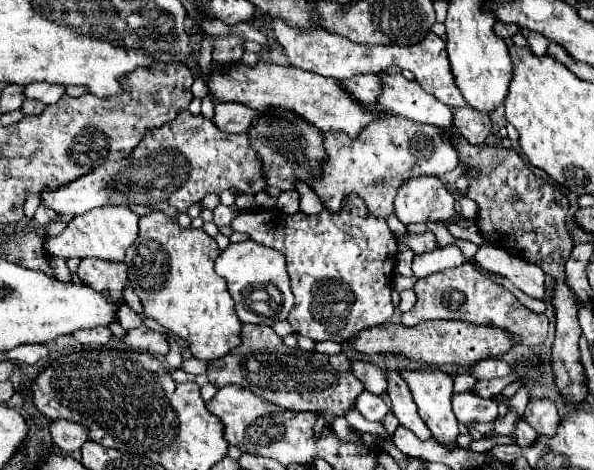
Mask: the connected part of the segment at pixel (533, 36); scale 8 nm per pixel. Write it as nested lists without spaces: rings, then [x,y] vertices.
[[[522,29],[522,35],[526,37],[528,47],[530,47],[530,51],[532,51],[534,55],[542,57],[542,55],[546,53],[546,47],[548,47],[548,43],[550,43],[546,37],[542,37],[542,35],[534,33],[534,31],[528,31],[528,29]]]

